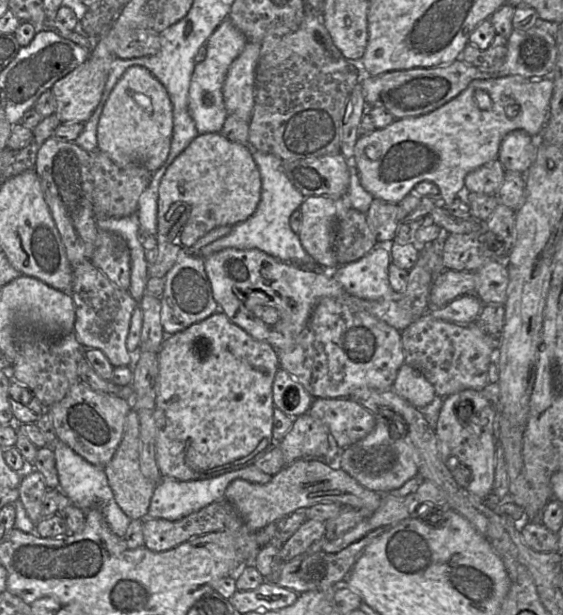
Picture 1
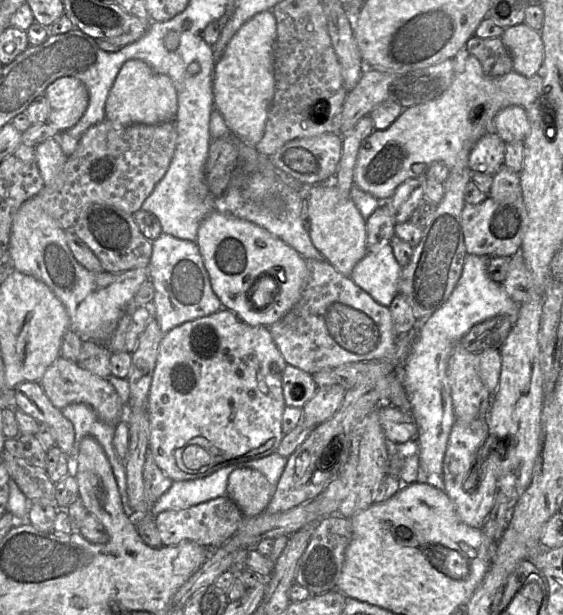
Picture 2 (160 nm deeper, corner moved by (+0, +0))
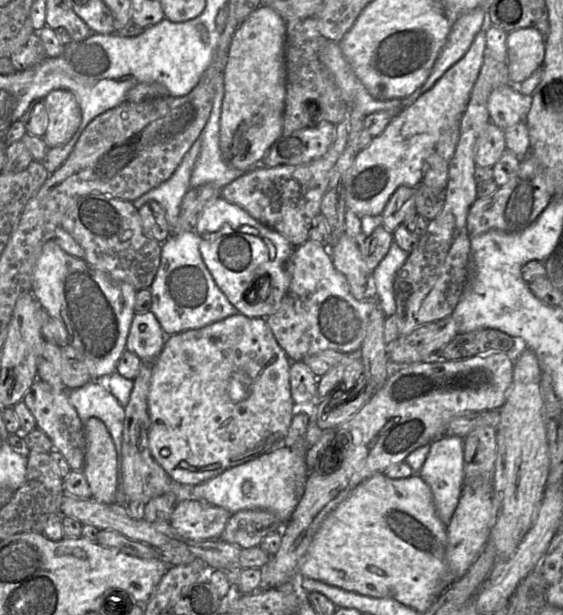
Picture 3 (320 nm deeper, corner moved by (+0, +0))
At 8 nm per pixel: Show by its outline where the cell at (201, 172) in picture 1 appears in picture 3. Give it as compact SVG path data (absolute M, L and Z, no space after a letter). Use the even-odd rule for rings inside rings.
M53 239L44 244L33 273L33 296L50 316L65 325L69 344L83 356L93 381L105 382L108 376L116 372L117 363L126 350L127 337L135 315L136 293L132 285L115 281L84 259L67 254Z

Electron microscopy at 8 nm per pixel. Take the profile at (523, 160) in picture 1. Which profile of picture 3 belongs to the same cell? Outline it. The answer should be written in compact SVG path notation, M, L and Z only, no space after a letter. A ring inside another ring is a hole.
M506 84L492 91L488 99L488 112L492 123L502 130L525 121L532 96L523 95L517 85Z

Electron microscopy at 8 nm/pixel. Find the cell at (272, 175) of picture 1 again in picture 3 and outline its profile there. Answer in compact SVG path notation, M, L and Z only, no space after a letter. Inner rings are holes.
M392 241L385 257L370 273L370 295L375 298L375 302L379 304L386 317L396 312L394 277L404 265L408 256L409 253Z

